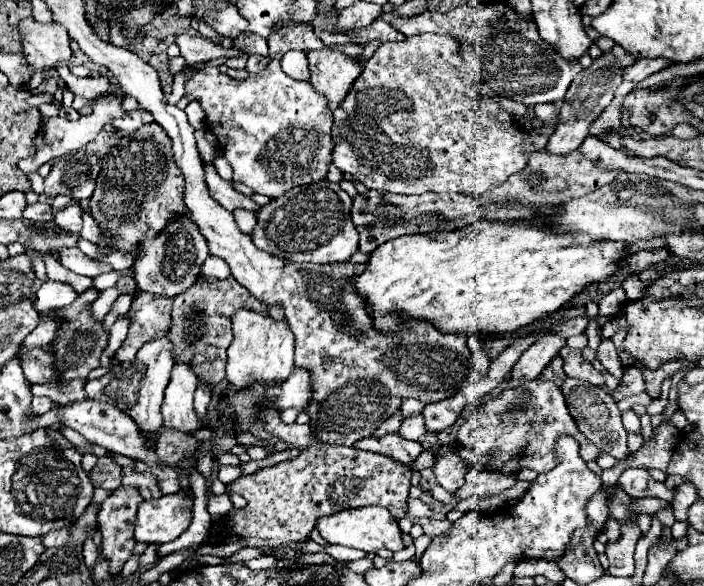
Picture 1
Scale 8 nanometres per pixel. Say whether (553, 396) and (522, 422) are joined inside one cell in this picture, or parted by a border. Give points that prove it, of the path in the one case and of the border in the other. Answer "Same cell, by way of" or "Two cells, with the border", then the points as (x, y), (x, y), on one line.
Same cell, by way of (553, 408), (531, 418)

